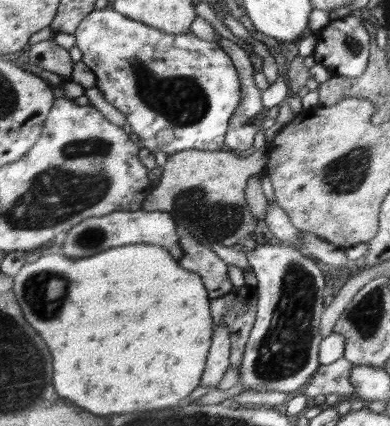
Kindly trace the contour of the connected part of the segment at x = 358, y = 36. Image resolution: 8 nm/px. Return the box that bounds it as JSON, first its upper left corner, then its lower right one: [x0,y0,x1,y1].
[313,16,369,78]

